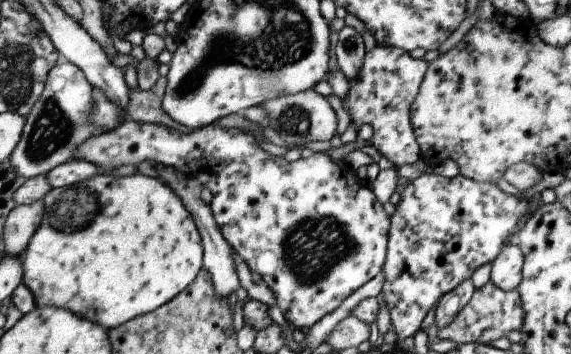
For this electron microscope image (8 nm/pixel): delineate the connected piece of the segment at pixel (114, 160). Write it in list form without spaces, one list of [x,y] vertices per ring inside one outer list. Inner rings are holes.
[[[128,118],[114,129],[107,133],[90,135],[83,140],[73,151],[72,157],[76,161],[83,160],[87,163],[94,163],[97,167],[118,168],[122,164],[134,164],[144,160],[151,160],[152,163],[159,163],[164,167],[173,167],[182,175],[189,175],[191,178],[201,182],[201,185],[212,193],[211,203],[208,205],[214,222],[219,226],[224,240],[232,247],[232,251],[239,254],[246,263],[250,272],[256,272],[260,275],[262,282],[272,291],[276,305],[283,318],[288,322],[291,329],[310,328],[315,322],[318,322],[325,314],[331,313],[350,293],[353,293],[359,286],[368,282],[381,271],[381,266],[385,261],[385,252],[387,245],[387,232],[389,227],[389,215],[382,209],[381,203],[376,200],[374,193],[370,190],[368,184],[356,176],[356,172],[349,169],[344,162],[332,162],[324,153],[311,155],[307,159],[298,159],[295,162],[287,162],[282,157],[274,157],[262,151],[258,147],[258,140],[251,135],[243,134],[236,127],[220,128],[219,126],[206,125],[196,129],[191,134],[181,134],[169,128],[163,128],[156,123],[139,123]],[[190,166],[196,166],[192,175],[188,170]]]

